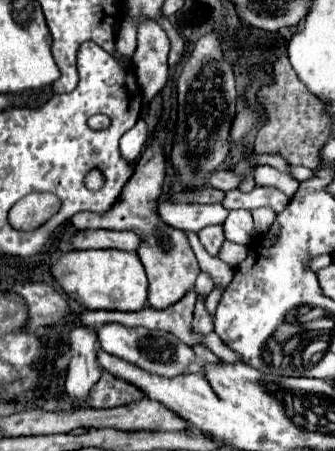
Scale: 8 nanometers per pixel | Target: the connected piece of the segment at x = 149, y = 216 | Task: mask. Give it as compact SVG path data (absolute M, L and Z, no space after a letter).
M160 132L152 146L142 154L138 164L134 166L134 174L130 180L124 184L118 200L114 206L102 214L94 212L78 212L72 218L72 224L78 230L86 228L108 228L108 230L130 230L138 234L140 246L138 246L138 258L142 260L146 274L148 274L148 304L152 308L164 308L182 298L190 288L194 288L196 276L200 274L196 256L190 248L186 232L174 230L172 226L166 226L162 218L158 218L158 202L162 196L162 186L166 178L166 158L162 154L162 140L164 134Z

